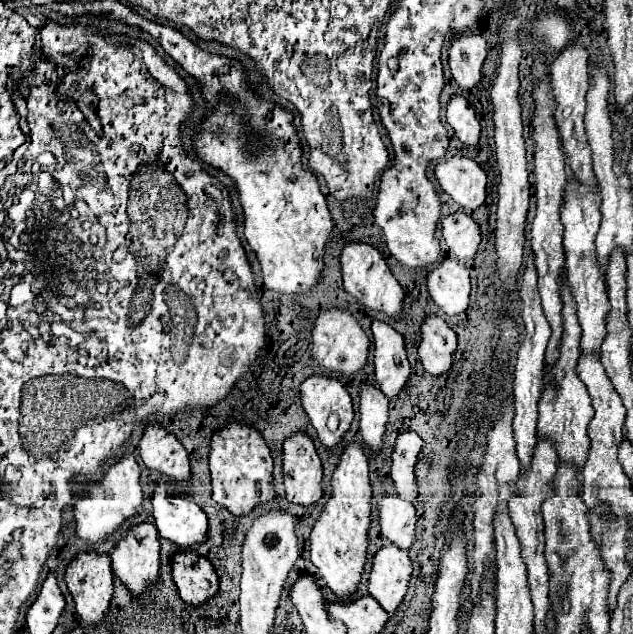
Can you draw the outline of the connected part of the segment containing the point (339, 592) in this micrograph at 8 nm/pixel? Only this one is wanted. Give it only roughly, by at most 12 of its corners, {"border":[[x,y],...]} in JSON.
{"border":[[347,445],[311,531],[311,561],[337,599],[363,577],[371,481]]}

